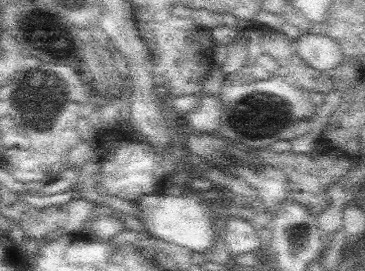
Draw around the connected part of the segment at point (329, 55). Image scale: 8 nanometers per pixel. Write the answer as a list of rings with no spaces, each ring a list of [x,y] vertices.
[[[302,34],[296,39],[299,56],[321,74],[327,74],[342,63],[343,49],[331,37],[324,34]]]

